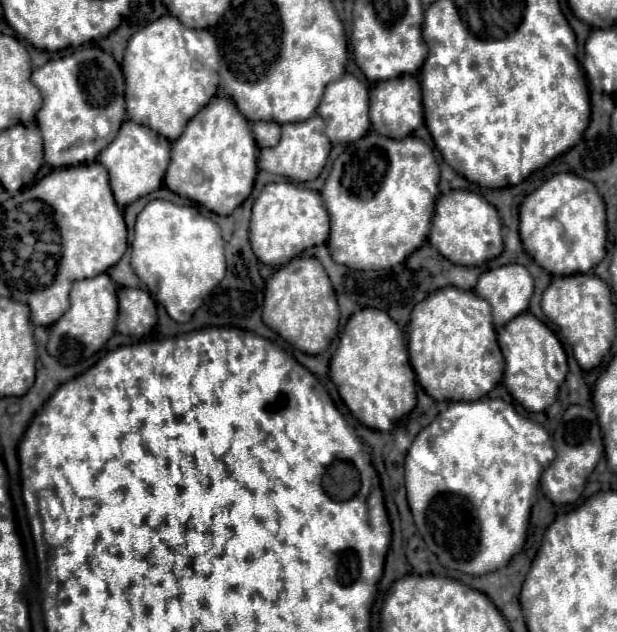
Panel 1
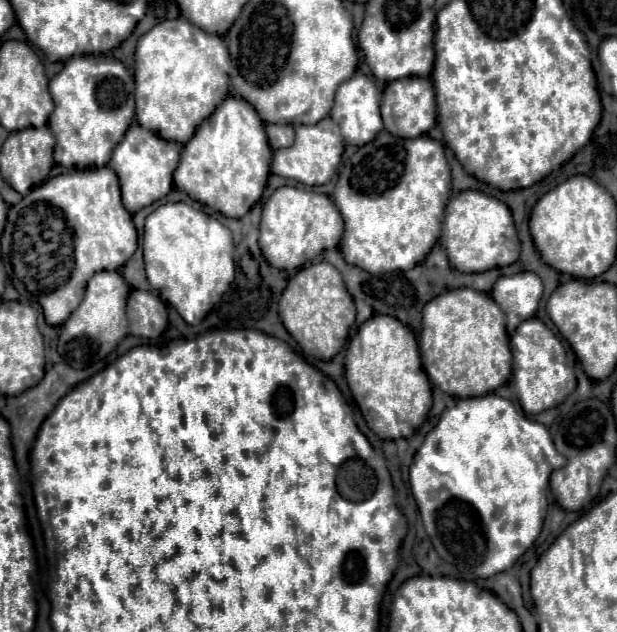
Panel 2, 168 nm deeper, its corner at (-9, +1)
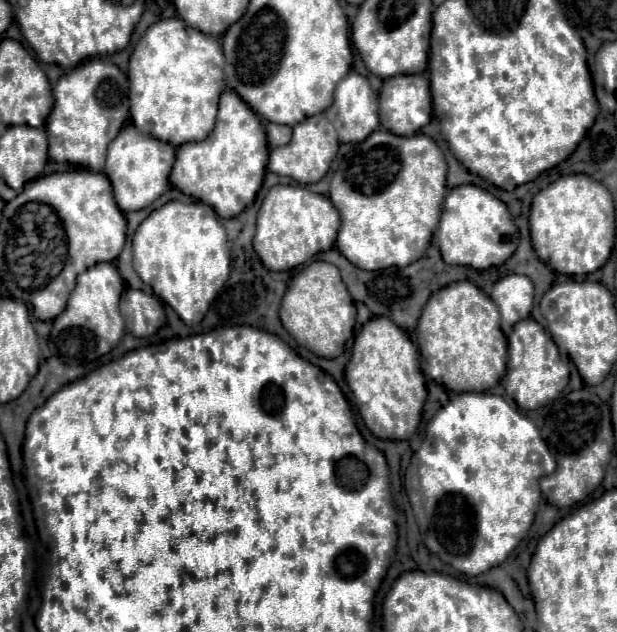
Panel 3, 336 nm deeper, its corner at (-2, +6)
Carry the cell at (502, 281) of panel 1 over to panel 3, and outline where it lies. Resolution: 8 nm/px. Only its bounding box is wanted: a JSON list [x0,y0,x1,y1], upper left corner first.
[491,274,533,326]

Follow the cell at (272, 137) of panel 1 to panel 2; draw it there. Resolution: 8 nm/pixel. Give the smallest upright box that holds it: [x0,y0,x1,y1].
[266,125,294,149]

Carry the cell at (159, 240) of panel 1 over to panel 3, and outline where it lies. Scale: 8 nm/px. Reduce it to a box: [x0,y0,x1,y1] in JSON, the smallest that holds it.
[133,202,231,326]

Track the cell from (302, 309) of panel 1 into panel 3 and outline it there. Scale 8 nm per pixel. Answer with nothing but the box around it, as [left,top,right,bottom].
[279,262,357,358]

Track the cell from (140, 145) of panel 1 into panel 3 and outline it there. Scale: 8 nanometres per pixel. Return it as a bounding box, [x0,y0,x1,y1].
[103,124,175,212]

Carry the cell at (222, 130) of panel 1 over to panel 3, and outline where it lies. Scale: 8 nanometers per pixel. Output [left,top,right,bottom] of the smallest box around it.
[171,90,267,218]

